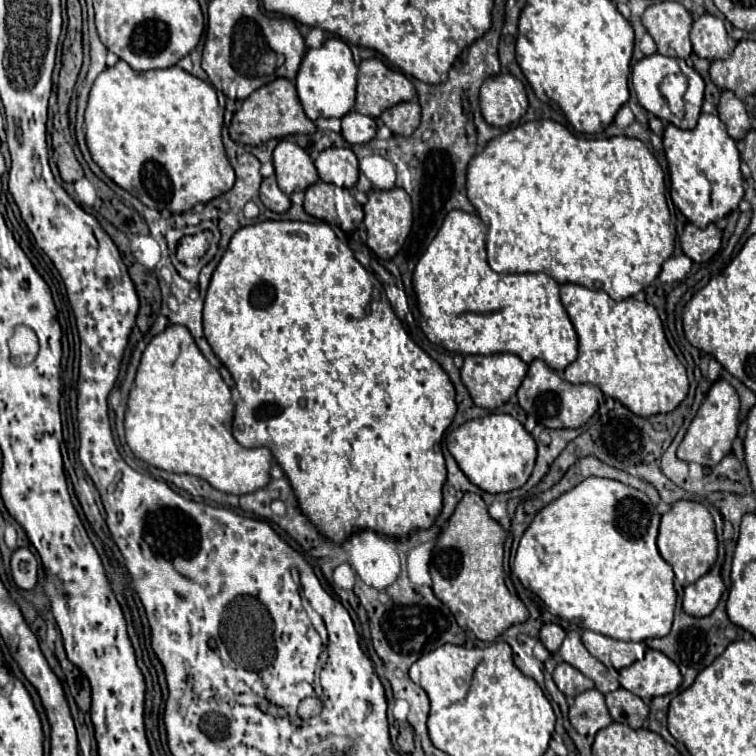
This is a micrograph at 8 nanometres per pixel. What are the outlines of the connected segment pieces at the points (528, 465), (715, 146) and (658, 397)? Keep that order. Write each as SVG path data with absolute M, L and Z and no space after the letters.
M493 413L481 419L471 419L453 429L445 443L469 481L487 493L505 493L523 487L537 459L535 439L517 419L507 413Z
M701 113L697 127L691 131L683 131L683 129L669 123L663 133L663 145L665 145L665 157L667 157L671 180L671 199L689 222L703 229L709 223L717 223L719 219L727 217L731 211L737 209L739 201L743 199L743 175L739 171L741 159L739 159L739 151L735 147L735 141L729 137L723 121L717 115Z
M561 285L561 303L577 331L579 337L579 357L563 371L563 377L569 383L591 383L597 385L603 394L604 401L615 399L621 401L639 417L649 417L657 413L671 413L685 397L689 390L689 381L685 367L669 347L659 313L647 301L635 297L613 301L605 291L591 291L581 285Z

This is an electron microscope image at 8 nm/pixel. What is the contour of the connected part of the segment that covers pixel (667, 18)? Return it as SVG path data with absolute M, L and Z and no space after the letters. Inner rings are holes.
M661 1L657 5L649 5L641 15L643 27L657 43L657 51L661 55L687 59L691 55L691 13L675 1Z

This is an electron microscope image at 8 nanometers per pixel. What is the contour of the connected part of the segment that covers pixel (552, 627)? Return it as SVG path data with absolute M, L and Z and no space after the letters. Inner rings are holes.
M547 623L547 625L543 625L541 631L539 631L539 641L547 647L549 653L559 651L563 639L565 639L565 631L563 631L563 627L559 627L557 623Z

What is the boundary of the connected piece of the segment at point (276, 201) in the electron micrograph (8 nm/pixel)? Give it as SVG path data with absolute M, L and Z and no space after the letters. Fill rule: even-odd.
M275 177L263 179L263 183L261 183L261 201L267 209L271 209L275 213L285 213L291 205L289 197L277 187Z

